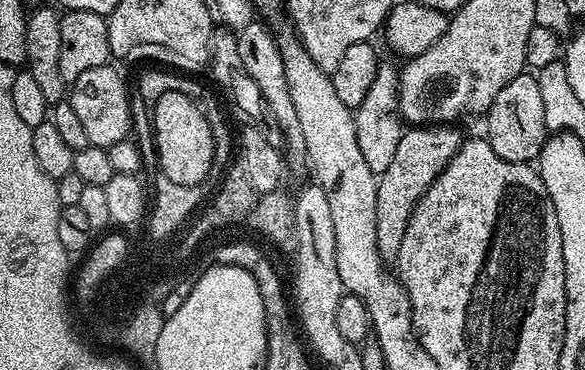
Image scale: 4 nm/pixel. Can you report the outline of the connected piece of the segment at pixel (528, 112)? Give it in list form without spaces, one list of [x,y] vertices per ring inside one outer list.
[[[521,74],[506,82],[506,86],[498,90],[498,98],[494,98],[494,102],[488,107],[486,119],[488,119],[486,139],[494,154],[498,154],[498,158],[515,164],[535,161],[540,151],[544,149],[544,141],[550,132],[546,126],[542,94],[538,90],[535,75]]]

